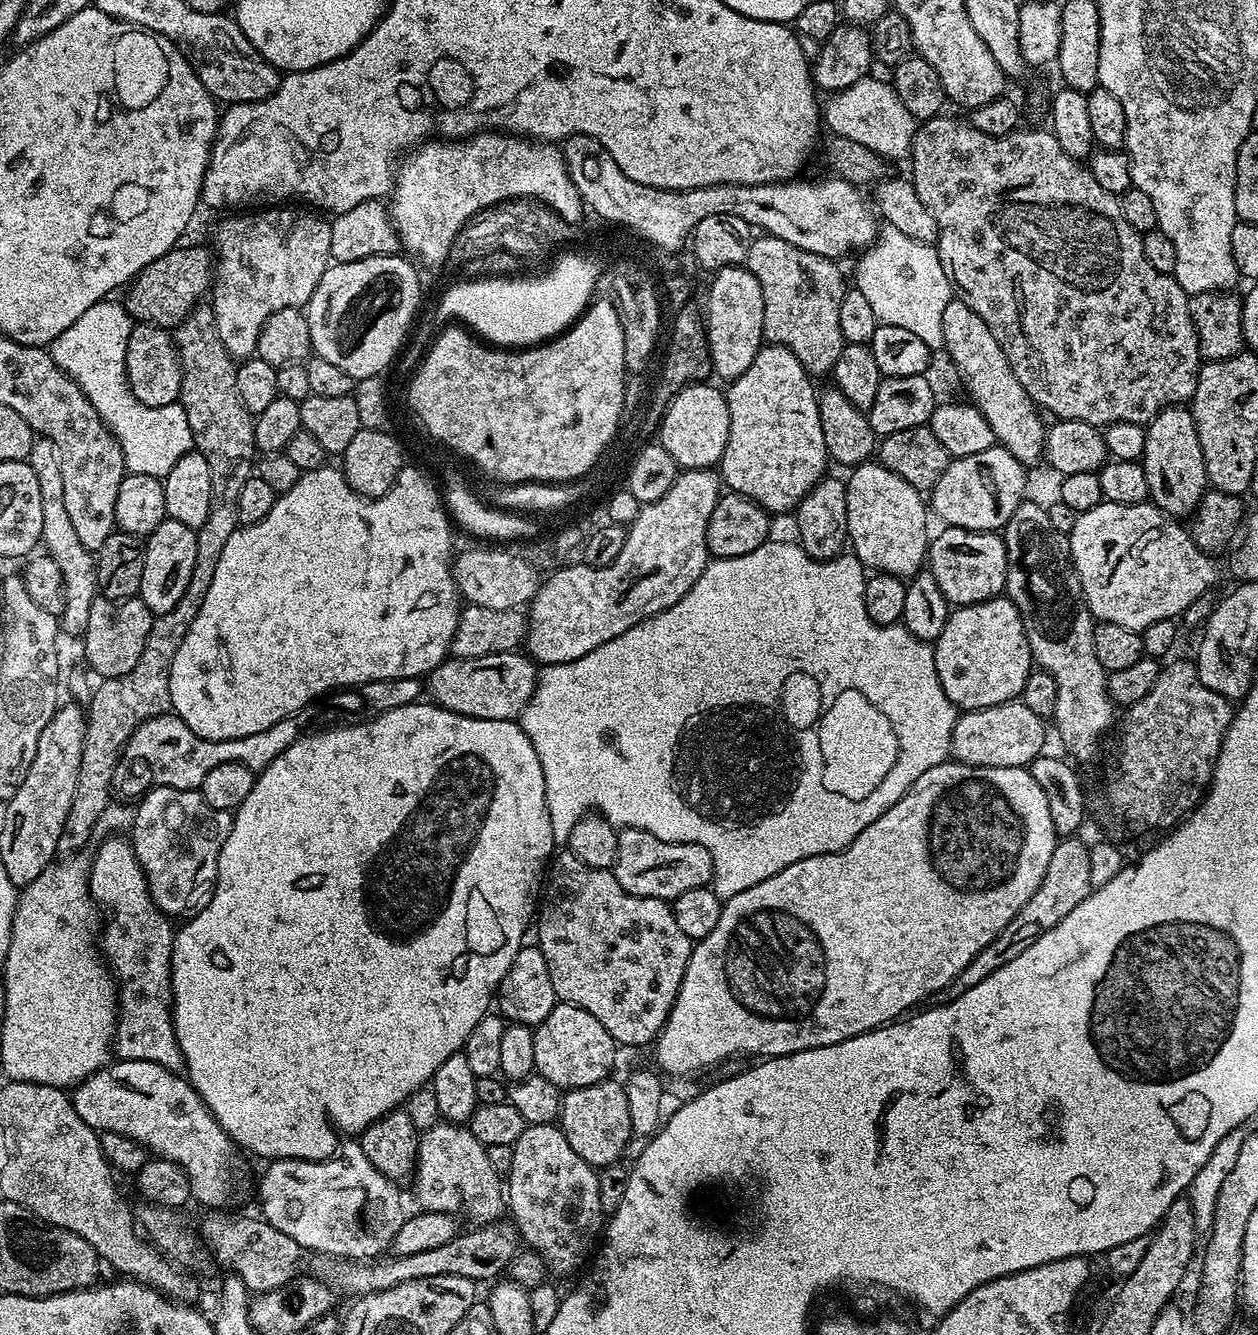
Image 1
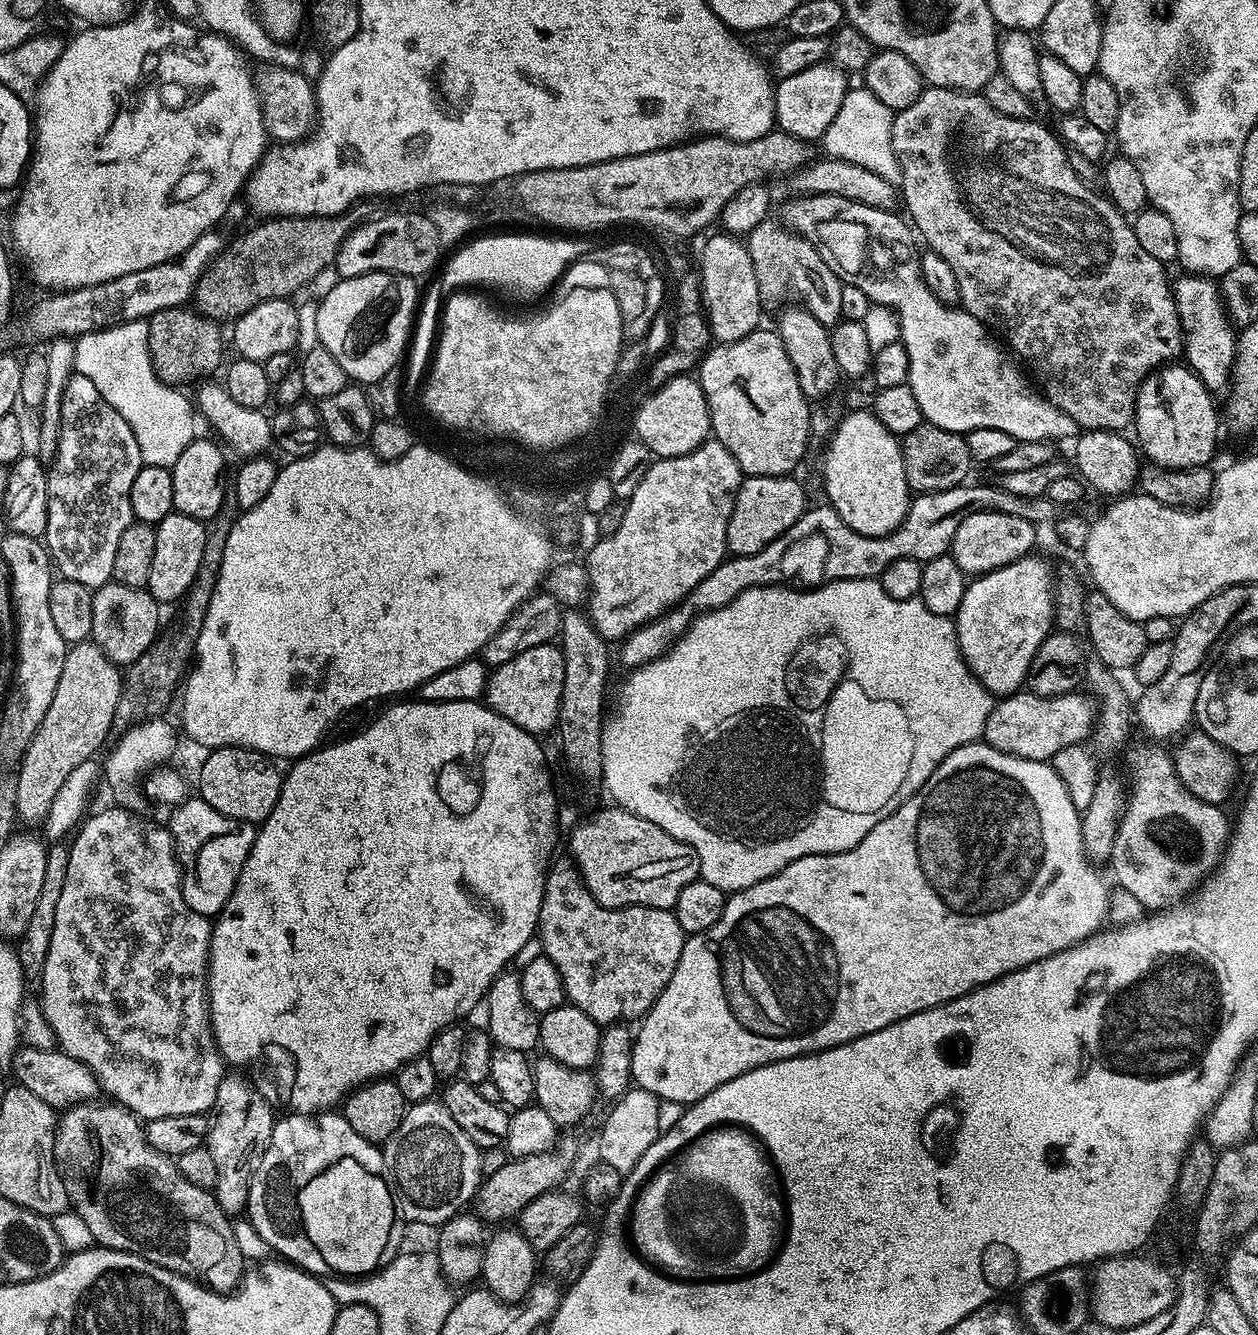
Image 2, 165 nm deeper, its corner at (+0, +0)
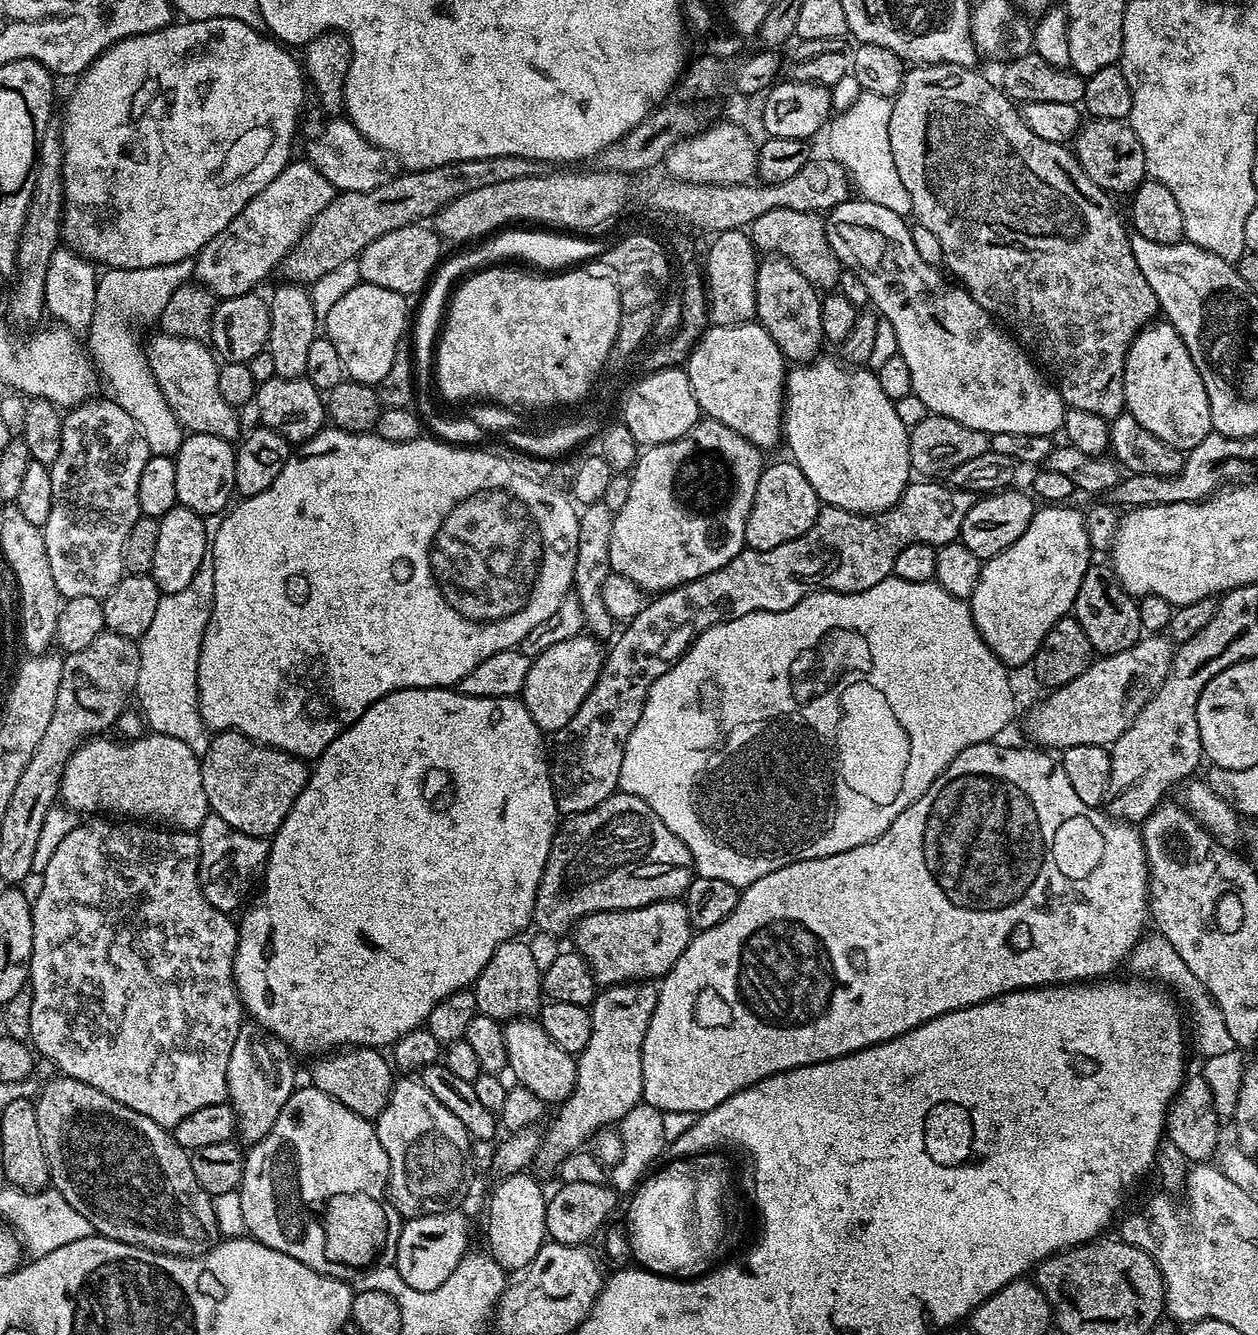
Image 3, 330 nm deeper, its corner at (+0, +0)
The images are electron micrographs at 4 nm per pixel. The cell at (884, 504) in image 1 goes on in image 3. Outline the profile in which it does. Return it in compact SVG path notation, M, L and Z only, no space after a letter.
M824 354L807 364L793 367L787 373L784 381L784 430L782 436L786 444L788 440L788 448L792 451L791 459L800 467L802 474L806 474L806 482L810 482L810 486L814 486L816 497L825 505L865 514L885 512L887 508L894 506L894 502L898 502L898 498L910 483L912 463L910 462L910 450L908 449L909 431L906 426L902 426L902 422L898 419L898 410L894 401L886 398L886 394L882 394L882 386L878 386L875 371L871 371L867 367L849 366L839 359L831 360L827 354Z

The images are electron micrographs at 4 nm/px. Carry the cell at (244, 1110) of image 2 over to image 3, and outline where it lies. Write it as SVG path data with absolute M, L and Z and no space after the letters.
M248 1020L241 1023L238 1037L234 1040L234 1047L230 1052L230 1060L227 1062L227 1090L229 1101L237 1114L237 1129L239 1137L247 1141L245 1143L259 1143L274 1126L282 1107L295 1092L297 1082L294 1068L295 1057L288 1045L278 1037L261 1027L255 1021Z

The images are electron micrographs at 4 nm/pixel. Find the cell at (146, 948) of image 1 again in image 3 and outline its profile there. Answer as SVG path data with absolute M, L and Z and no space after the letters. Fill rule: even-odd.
M92 818L89 824L80 824L77 828L72 828L60 841L56 844L56 849L48 856L48 861L44 864L44 877L40 880L40 889L37 890L36 896L31 901L32 906L32 929L34 930L34 938L32 939L32 957L30 958L30 966L28 967L28 979L32 989L32 1001L30 1002L30 1044L37 1053L40 1052L52 1064L57 1064L61 1068L59 1070L64 1076L77 1079L78 1082L88 1083L95 1090L114 1098L116 1102L120 1102L123 1106L128 1106L131 1110L136 1110L140 1114L144 1114L153 1119L158 1126L164 1129L175 1128L178 1122L182 1122L182 1118L186 1118L189 1114L194 1114L194 1110L202 1110L202 1106L214 1106L215 1104L223 1104L229 1099L227 1090L227 1062L230 1060L230 1052L234 1047L234 1040L238 1037L240 1025L242 1023L242 1005L240 1003L240 995L236 989L236 979L232 973L234 966L234 958L236 957L236 941L238 939L238 928L234 923L233 917L229 913L218 910L214 906L210 906L210 902L206 902L206 898L200 889L200 843L196 837L196 832L186 832L183 830L164 830L168 832L159 832L159 827L148 826L152 828L143 828L140 822L117 822L112 818ZM150 852L152 852L152 860L160 860L152 866L142 866L142 870L124 870L128 874L118 874L118 870L114 870L114 860L150 860Z

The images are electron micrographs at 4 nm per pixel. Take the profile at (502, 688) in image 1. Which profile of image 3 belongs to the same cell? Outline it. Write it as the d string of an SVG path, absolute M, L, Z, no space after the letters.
M581 634L566 638L566 642L557 642L555 646L550 646L550 650L542 650L542 654L531 657L522 702L541 732L554 734L562 726L566 726L566 722L570 722L574 714L578 714L578 706L586 702L586 694L590 694L590 690L598 682L605 655L605 649L594 636Z

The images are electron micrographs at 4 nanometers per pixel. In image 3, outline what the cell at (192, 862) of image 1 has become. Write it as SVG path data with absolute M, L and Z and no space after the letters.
M209 814L196 832L200 843L200 889L218 910L232 914L235 908L248 896L252 888L252 879L257 879L258 873L268 863L267 839L242 834L242 830L234 830L230 822L222 822L215 814Z

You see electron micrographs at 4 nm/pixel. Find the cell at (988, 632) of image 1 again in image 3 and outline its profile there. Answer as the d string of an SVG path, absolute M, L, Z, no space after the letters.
M1067 503L1049 504L1037 507L1030 518L1030 526L1022 530L1022 538L1018 538L1006 550L989 560L983 561L978 578L978 586L974 590L970 607L974 626L978 634L990 646L990 650L1009 670L1015 670L1029 663L1036 655L1042 638L1059 620L1073 611L1078 586L1082 586L1082 578L1090 566L1094 553L1088 545L1088 535L1084 525L1084 512L1081 509L1068 508Z

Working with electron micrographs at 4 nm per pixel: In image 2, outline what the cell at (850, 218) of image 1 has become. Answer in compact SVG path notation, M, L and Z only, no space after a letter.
M796 194L791 198L793 200L786 201L778 213L784 227L791 228L799 236L806 238L806 242L810 242L814 250L818 250L822 262L826 262L826 266L830 266L830 270L834 270L841 281L858 286L862 294L872 299L873 305L888 307L899 317L899 341L906 346L906 354L910 354L907 383L910 390L914 390L914 398L918 398L918 406L927 423L961 434L979 428L1006 430L1006 434L1010 434L1018 442L1059 442L1067 436L1072 438L1077 435L1074 418L1058 410L1058 406L1050 403L1043 392L1033 387L1030 380L1028 385L1027 378L1008 361L1009 353L1002 347L1001 341L990 334L982 321L959 307L938 302L938 298L930 294L926 282L920 277L921 253L916 252L917 237L907 223L904 225L899 220L896 212L878 210L874 206L859 204L841 196Z

